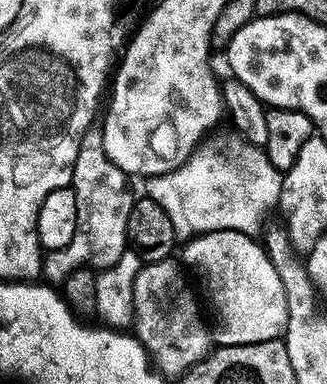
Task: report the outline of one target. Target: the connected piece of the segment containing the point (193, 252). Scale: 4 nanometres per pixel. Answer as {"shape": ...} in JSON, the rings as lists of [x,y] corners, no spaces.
{"shape":[[[207,231],[186,240],[182,247],[182,266],[199,278],[211,302],[215,324],[212,322],[209,330],[218,346],[253,345],[284,334],[287,317],[284,286],[258,238],[240,231]]]}

